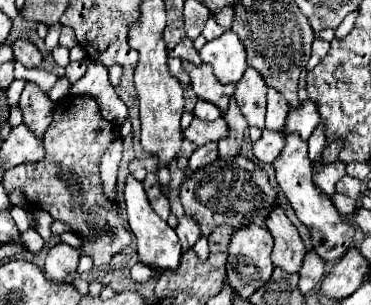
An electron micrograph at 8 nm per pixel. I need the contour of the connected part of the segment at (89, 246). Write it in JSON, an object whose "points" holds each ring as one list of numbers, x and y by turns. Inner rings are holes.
{"points":[[68,96,56,102,54,120,44,136,46,156,38,162,24,162,4,172,4,188,22,188,32,206,50,212,54,220,62,220,74,228,84,240,82,254,90,256,96,266,104,266,132,242,132,234,120,222,120,210,112,204,100,180,100,158,114,142,114,126,102,118,100,106,92,96]]}

